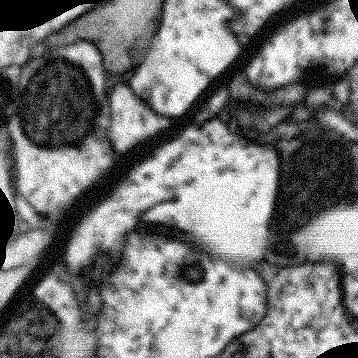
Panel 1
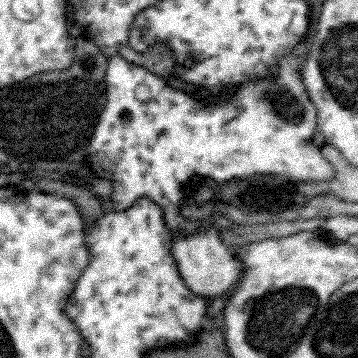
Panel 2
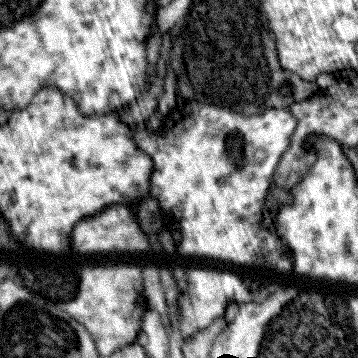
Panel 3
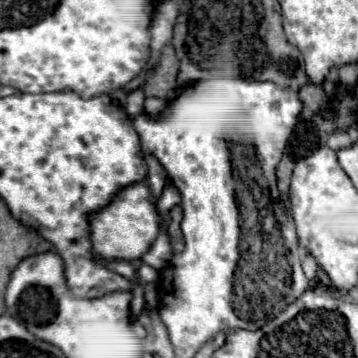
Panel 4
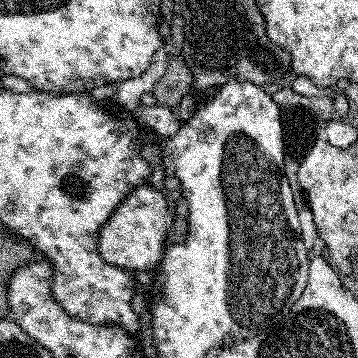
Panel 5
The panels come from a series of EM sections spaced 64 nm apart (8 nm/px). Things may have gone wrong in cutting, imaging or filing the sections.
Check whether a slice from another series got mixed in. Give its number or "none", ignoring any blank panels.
none

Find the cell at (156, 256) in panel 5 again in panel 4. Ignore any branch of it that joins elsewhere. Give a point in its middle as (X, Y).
(125, 231)

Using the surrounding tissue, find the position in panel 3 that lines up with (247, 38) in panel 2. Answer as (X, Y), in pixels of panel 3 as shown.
(319, 260)

